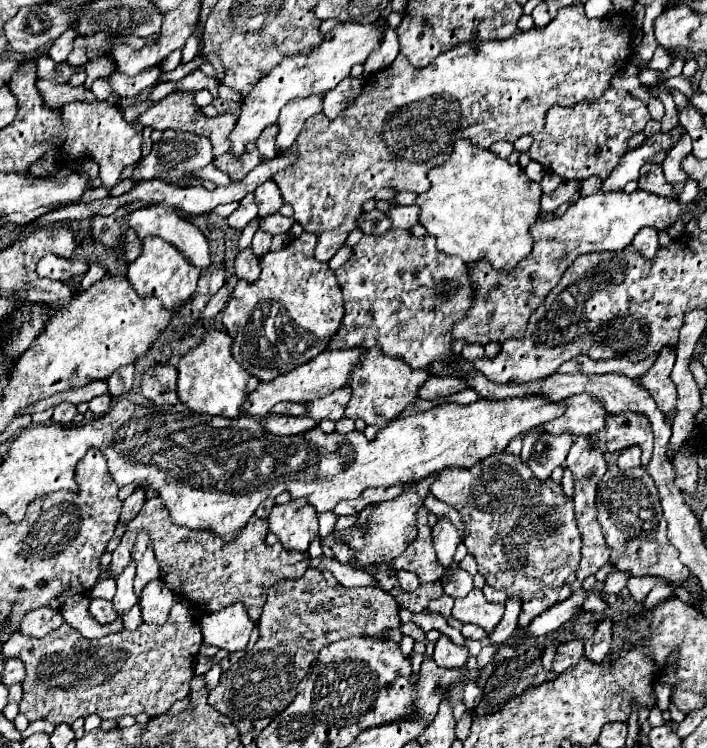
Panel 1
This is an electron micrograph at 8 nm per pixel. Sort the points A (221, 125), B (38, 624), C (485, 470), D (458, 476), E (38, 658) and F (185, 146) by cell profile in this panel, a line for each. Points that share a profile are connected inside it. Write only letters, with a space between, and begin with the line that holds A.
A
B
C D
E
F

